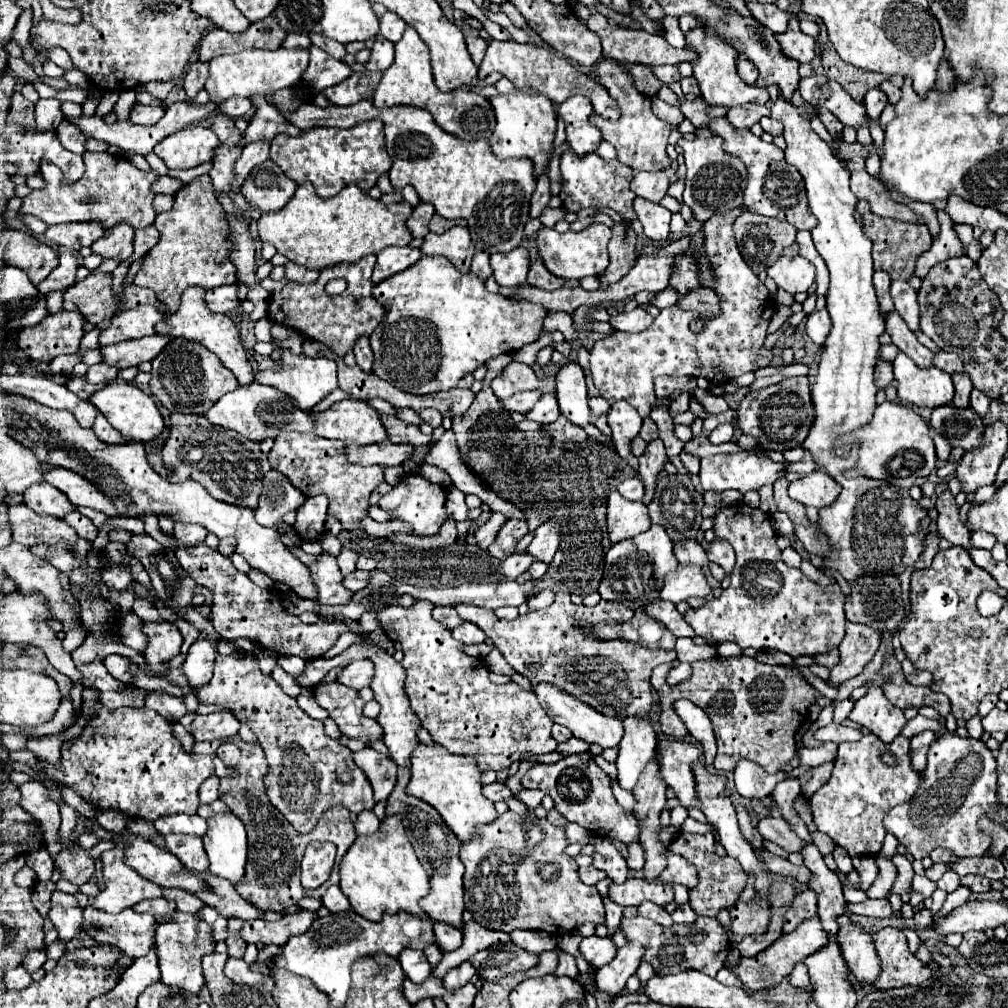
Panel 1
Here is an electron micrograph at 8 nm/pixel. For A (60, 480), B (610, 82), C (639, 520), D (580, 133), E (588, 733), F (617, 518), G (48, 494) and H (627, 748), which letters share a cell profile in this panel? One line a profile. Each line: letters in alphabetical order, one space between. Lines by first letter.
A
B
C F
D
E
G
H

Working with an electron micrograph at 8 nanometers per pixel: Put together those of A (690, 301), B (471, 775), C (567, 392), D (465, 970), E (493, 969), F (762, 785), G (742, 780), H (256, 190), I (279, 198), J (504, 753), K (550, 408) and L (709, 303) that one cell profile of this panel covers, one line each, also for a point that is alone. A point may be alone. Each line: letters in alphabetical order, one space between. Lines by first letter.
A L
B
C
D
E
F G
H I
J
K

